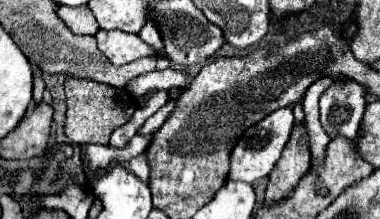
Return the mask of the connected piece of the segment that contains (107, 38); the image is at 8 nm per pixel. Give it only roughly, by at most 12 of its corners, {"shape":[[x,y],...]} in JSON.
{"shape":[[99,31],[99,51],[117,67],[155,57],[139,35]]}

